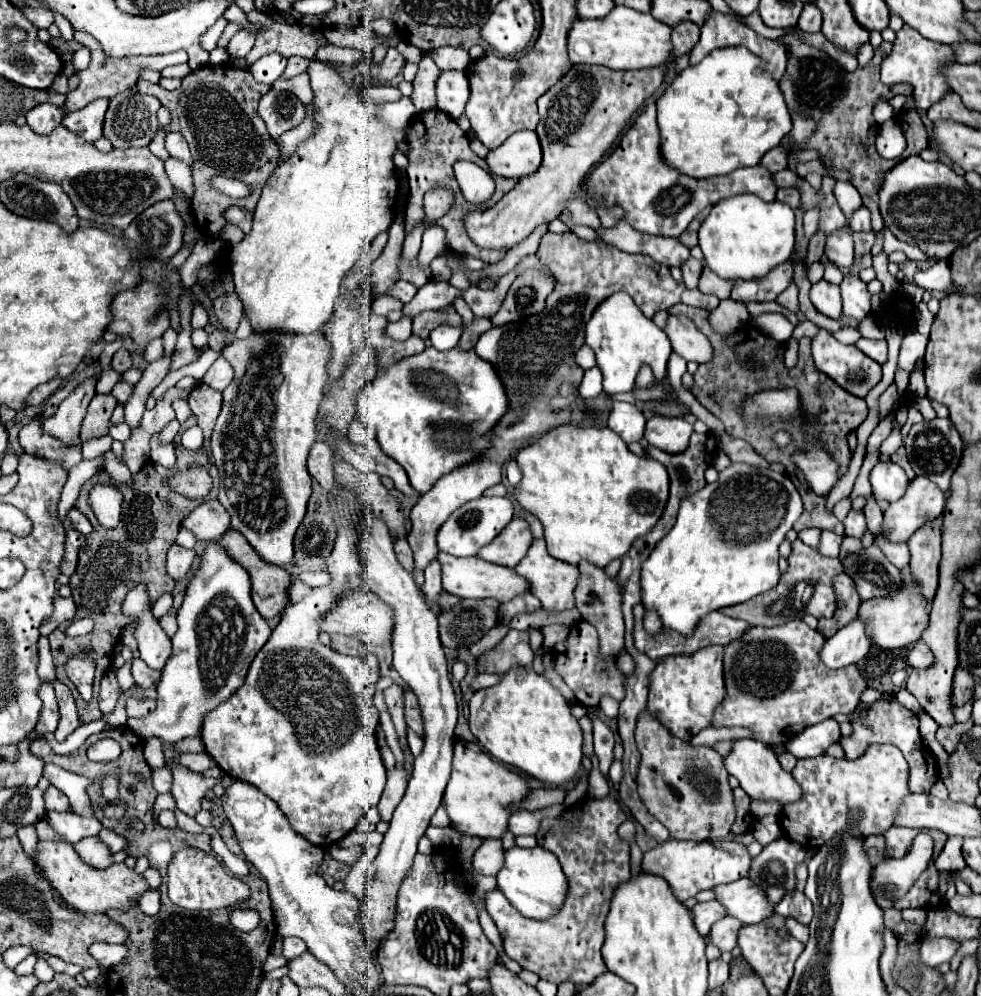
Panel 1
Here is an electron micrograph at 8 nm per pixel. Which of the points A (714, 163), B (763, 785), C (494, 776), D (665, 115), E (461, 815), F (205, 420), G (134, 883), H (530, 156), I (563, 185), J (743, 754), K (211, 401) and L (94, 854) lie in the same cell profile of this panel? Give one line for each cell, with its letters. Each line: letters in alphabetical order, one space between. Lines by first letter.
A D
B J
C E
F K
G
H
I
L

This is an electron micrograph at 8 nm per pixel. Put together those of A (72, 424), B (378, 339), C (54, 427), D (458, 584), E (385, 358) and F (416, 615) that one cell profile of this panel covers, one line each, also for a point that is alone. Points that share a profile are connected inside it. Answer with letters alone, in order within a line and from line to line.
A C
B E
D
F

